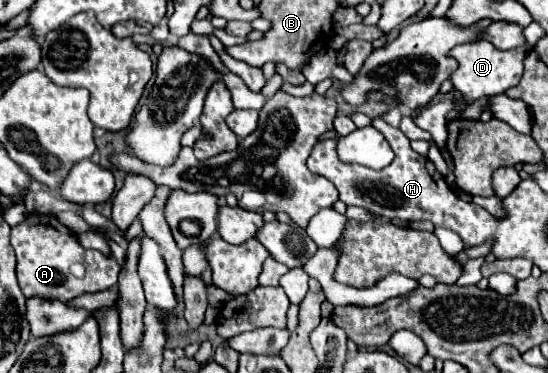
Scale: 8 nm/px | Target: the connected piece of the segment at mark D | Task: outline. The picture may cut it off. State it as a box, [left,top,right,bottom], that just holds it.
[449,41,531,101]

